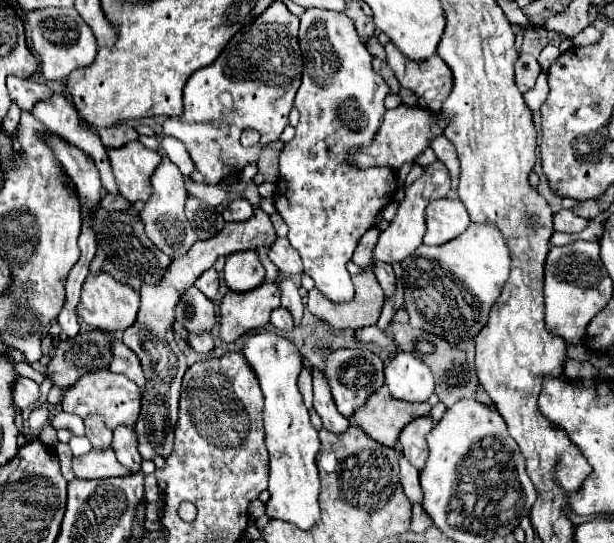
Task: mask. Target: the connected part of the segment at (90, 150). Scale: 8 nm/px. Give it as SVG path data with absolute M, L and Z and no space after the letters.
M53 93L49 99L35 103L31 115L35 115L35 119L39 119L47 129L61 135L67 143L71 143L71 145L79 147L81 151L85 151L87 155L91 155L99 167L101 185L109 193L119 193L119 191L115 191L115 179L113 179L111 167L107 163L105 145L101 143L101 139L95 131L87 131L87 127L79 127L79 115L65 95Z

